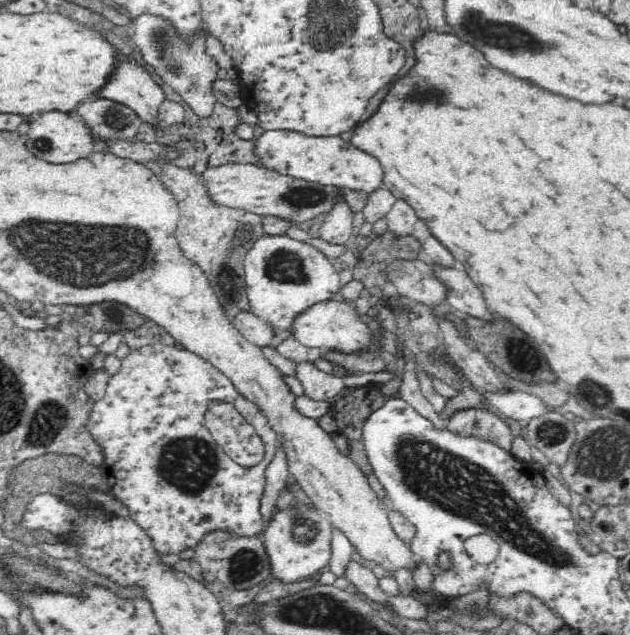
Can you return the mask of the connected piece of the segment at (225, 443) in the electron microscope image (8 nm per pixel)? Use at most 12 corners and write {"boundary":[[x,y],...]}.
{"boundary":[[210,402],[204,425],[237,464],[264,461],[262,440],[232,403]]}

